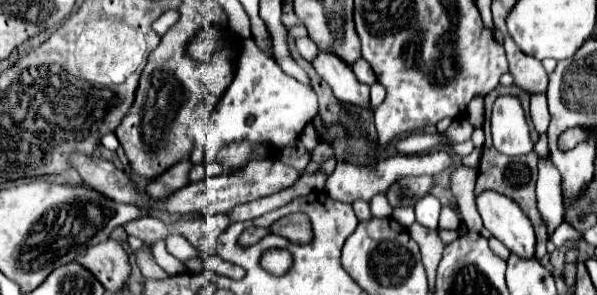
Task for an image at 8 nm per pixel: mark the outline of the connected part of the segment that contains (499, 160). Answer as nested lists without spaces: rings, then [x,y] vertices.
[[[499,85],[495,91],[491,91],[487,97],[485,97],[485,125],[483,125],[483,131],[485,131],[485,143],[483,143],[483,151],[481,151],[481,163],[479,163],[479,173],[477,173],[477,185],[475,185],[475,195],[479,195],[481,191],[497,191],[509,199],[513,199],[521,209],[523,213],[529,217],[529,221],[533,223],[535,227],[535,235],[537,235],[537,249],[535,249],[535,257],[543,257],[547,253],[545,249],[545,243],[547,243],[547,225],[537,209],[537,199],[535,199],[535,183],[537,183],[537,155],[535,153],[529,153],[529,155],[519,155],[519,157],[507,157],[507,155],[501,155],[499,151],[495,151],[493,143],[491,143],[491,107],[493,107],[493,101],[499,97],[499,95],[505,95],[505,93],[523,93],[519,87],[503,87]]]

